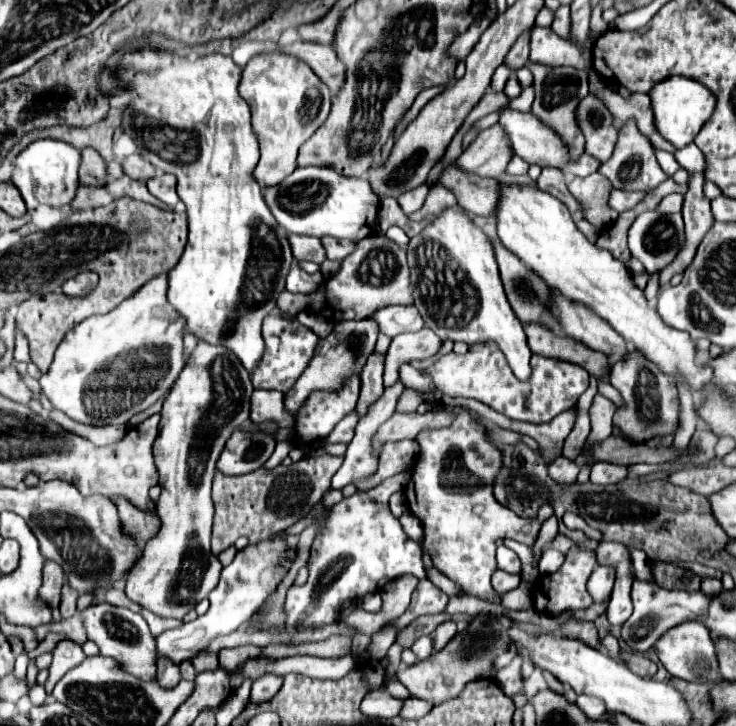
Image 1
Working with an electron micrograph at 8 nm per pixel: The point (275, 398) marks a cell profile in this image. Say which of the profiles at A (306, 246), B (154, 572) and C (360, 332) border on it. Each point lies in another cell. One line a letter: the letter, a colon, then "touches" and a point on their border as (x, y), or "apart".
A: apart
B: touches (250, 404)
C: touches (286, 407)

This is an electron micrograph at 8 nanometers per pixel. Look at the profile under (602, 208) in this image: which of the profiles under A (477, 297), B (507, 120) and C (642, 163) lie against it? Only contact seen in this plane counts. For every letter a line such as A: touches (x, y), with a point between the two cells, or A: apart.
A: apart
B: touches (583, 177)
C: touches (606, 178)

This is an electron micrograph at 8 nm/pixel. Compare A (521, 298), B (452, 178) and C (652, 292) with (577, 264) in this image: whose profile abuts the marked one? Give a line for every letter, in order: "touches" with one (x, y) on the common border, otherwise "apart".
A: touches (524, 262)
B: touches (497, 198)
C: touches (646, 298)

